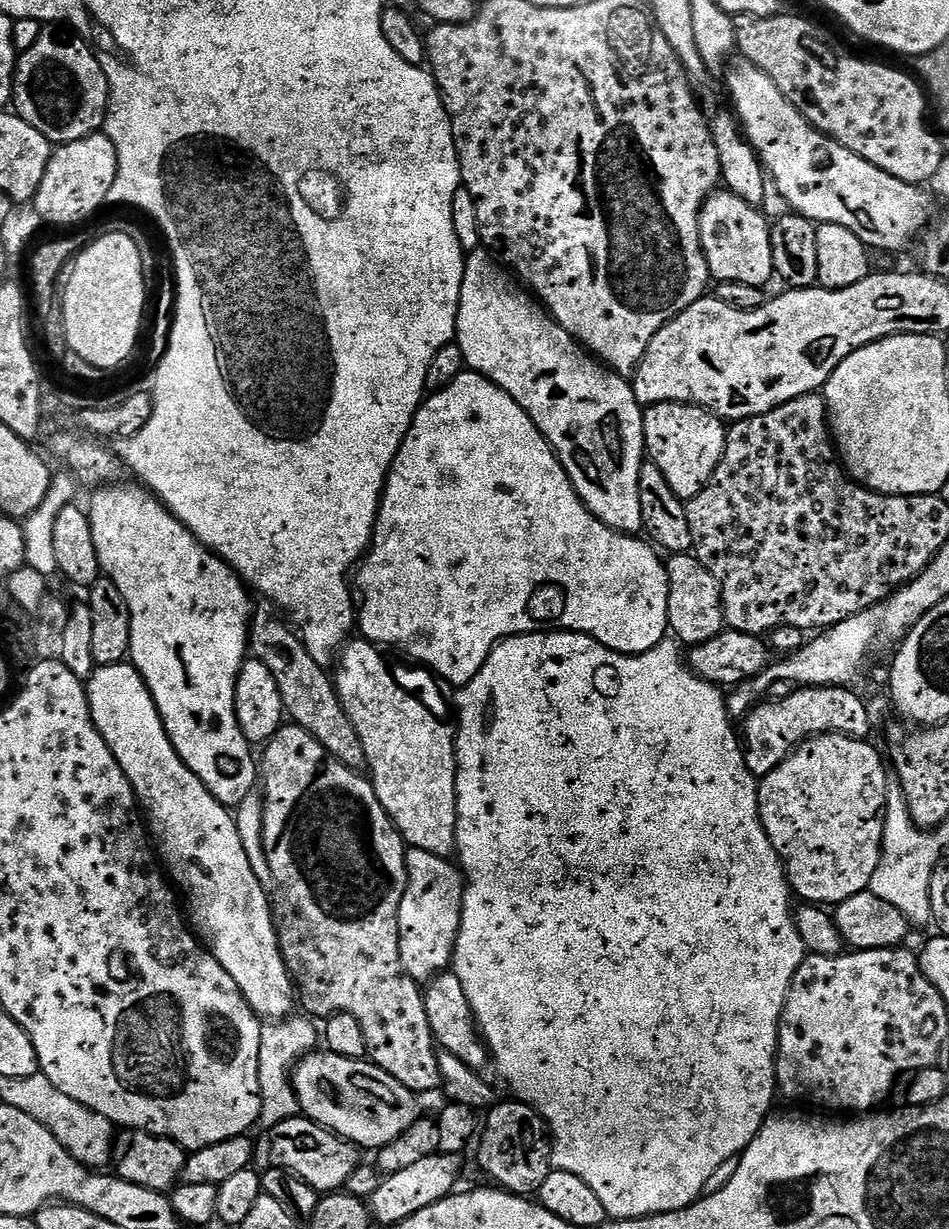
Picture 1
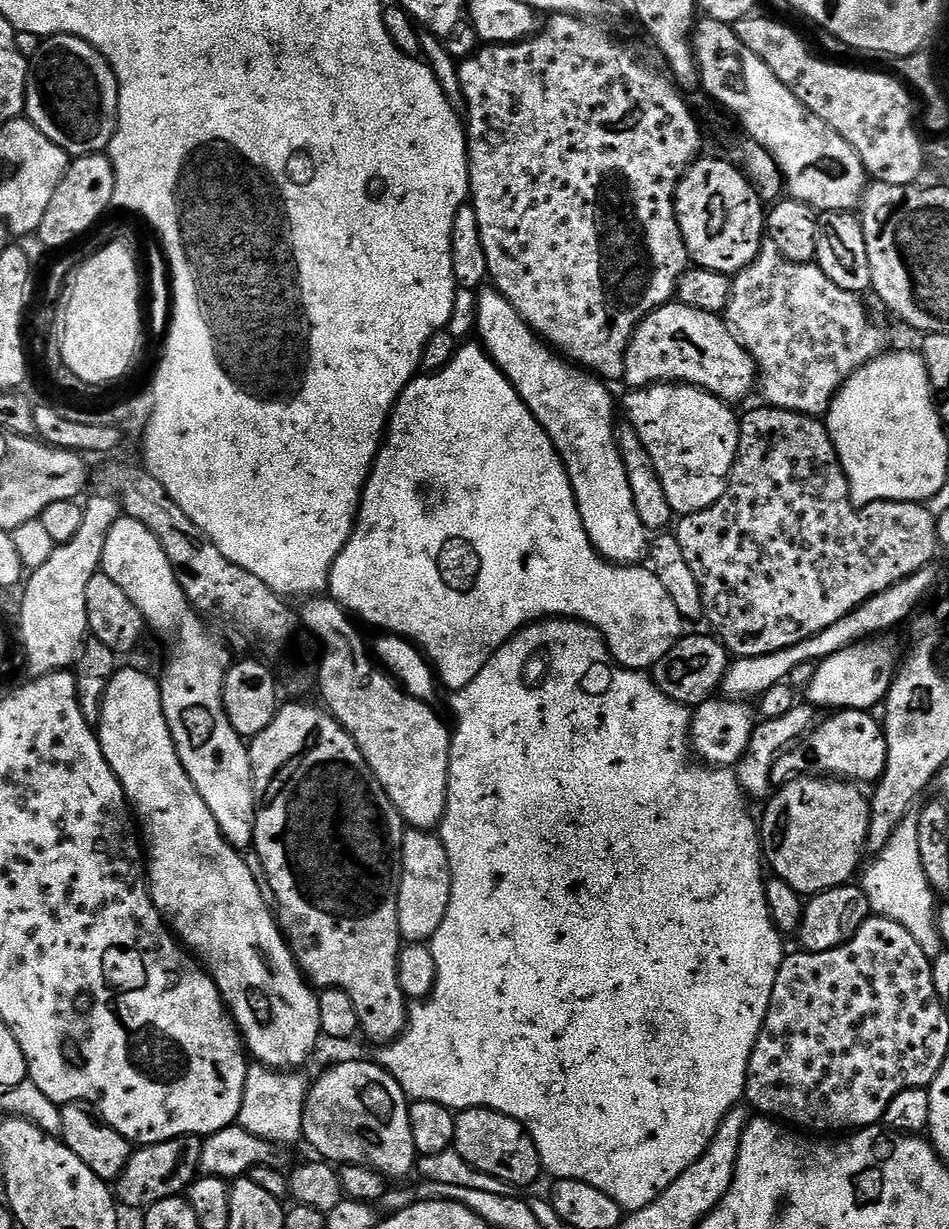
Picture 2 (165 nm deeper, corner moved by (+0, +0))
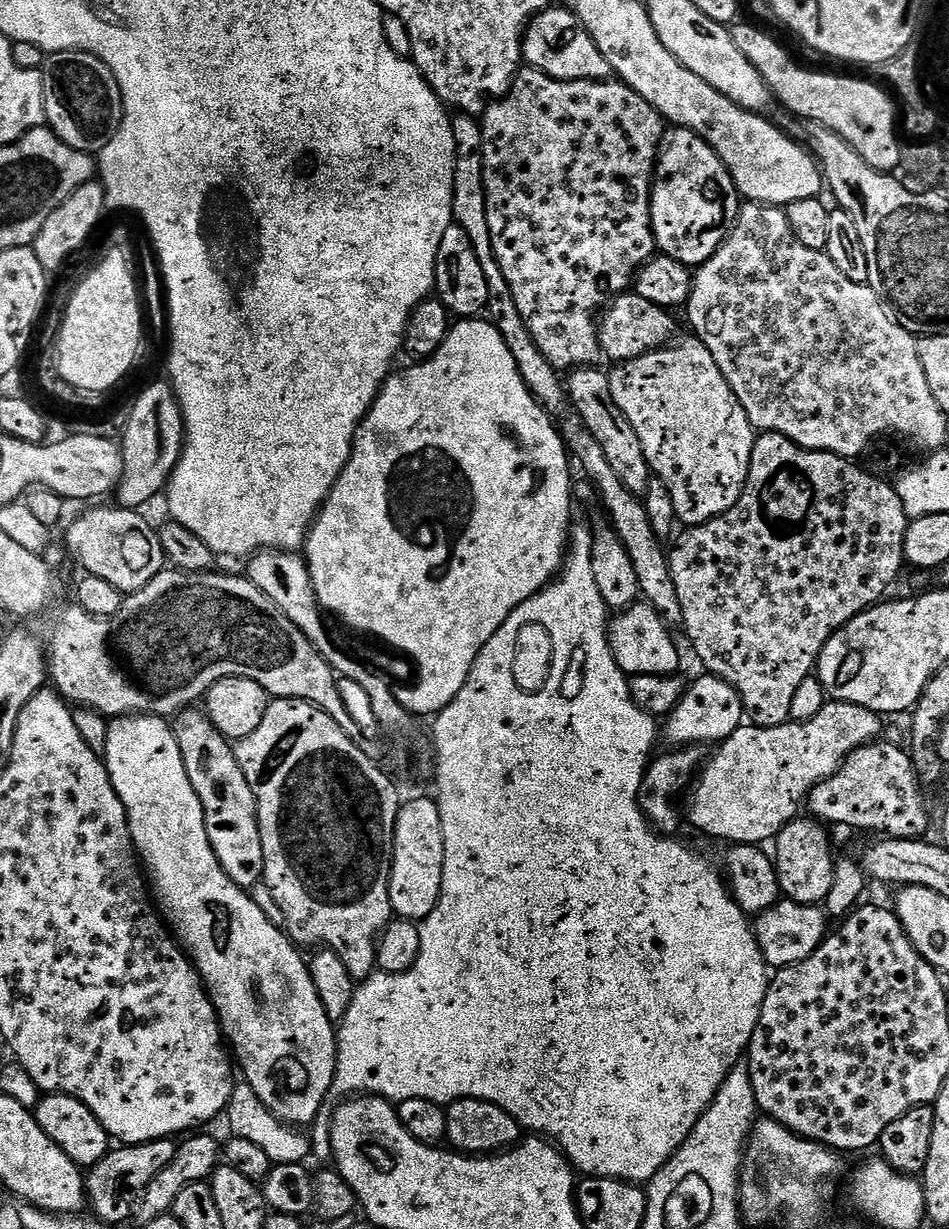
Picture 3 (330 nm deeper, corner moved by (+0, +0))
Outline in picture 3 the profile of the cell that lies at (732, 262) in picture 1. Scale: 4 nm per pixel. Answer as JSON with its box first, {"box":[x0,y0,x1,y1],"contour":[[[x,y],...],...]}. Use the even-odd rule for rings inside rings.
{"box":[652,127,742,266],"contour":[[[669,127],[664,134],[664,143],[656,158],[656,170],[652,182],[652,233],[656,235],[656,247],[663,255],[689,266],[706,263],[722,246],[729,230],[736,223],[742,207],[742,197],[726,166],[716,151],[701,136],[689,128]]]}

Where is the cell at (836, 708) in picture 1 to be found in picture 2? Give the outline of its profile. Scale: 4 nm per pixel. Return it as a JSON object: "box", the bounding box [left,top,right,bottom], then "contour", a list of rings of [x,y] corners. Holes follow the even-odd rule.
{"box":[772,710,886,786],"contour":[[[858,710],[833,711],[819,721],[807,734],[800,737],[791,748],[777,758],[772,767],[773,785],[779,786],[790,780],[798,780],[802,776],[813,778],[835,778],[861,785],[875,785],[886,770],[886,738],[884,726],[876,720],[871,711]]]}

